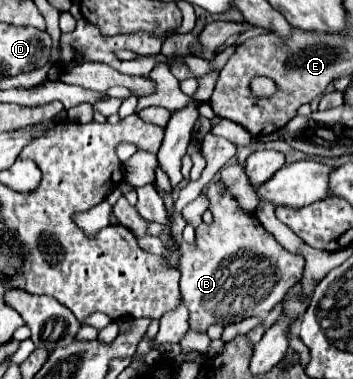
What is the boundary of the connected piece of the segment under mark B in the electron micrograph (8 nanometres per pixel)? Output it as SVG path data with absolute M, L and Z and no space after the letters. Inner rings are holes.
M222 182L210 184L206 188L206 196L210 200L208 210L212 212L214 222L210 226L202 224L196 230L196 248L184 242L180 244L180 262L178 262L178 270L182 274L180 292L190 314L188 324L190 330L202 334L212 324L220 324L226 328L228 324L240 322L250 316L266 316L284 298L284 294L302 278L306 264L302 256L284 250L254 216L242 216L242 210L238 208L236 200L222 188Z

